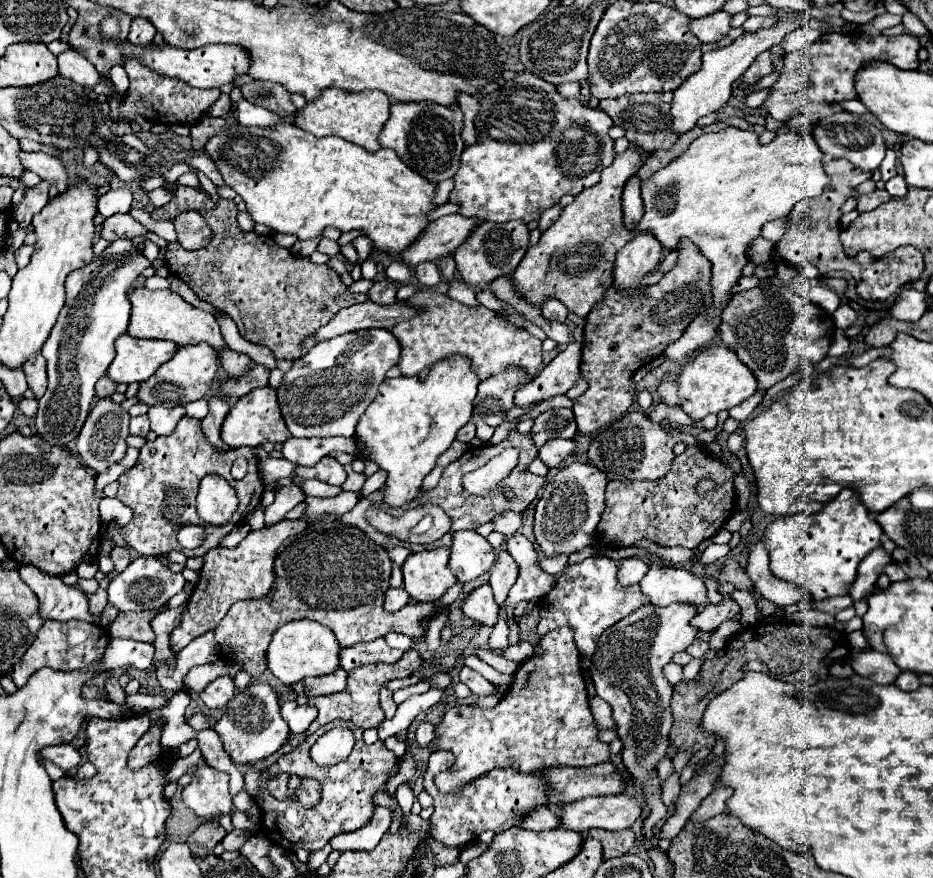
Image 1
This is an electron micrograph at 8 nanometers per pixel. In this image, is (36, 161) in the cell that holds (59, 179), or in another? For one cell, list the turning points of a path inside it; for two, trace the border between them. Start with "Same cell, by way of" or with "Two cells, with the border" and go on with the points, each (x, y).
Same cell, by way of (52, 164)

